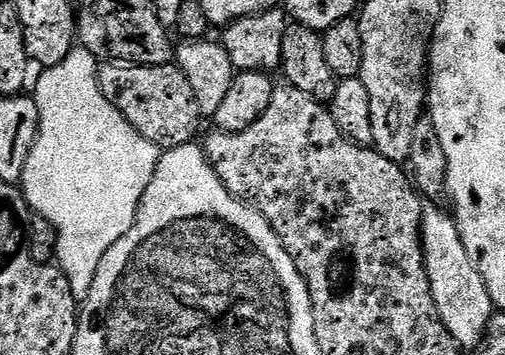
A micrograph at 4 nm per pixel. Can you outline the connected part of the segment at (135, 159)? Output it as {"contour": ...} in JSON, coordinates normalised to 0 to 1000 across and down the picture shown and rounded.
{"contour":[[[145,138],[115,183],[81,197],[71,234],[67,276],[75,296],[79,361],[71,377],[59,437],[51,442],[51,470],[38,524],[57,586],[69,603],[91,611],[111,648],[111,724],[119,763],[139,792],[139,825],[154,848],[166,845],[186,803],[186,769],[210,724],[210,701],[226,690],[265,634],[269,594],[277,586],[281,544],[305,499],[321,425],[289,386],[281,386],[242,330],[242,318],[202,262],[194,211],[192,158],[174,138]]]}

